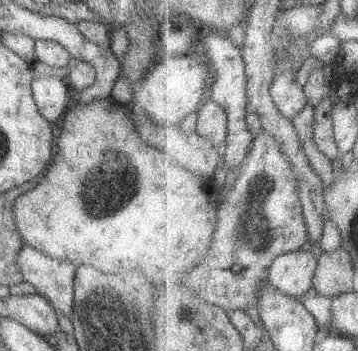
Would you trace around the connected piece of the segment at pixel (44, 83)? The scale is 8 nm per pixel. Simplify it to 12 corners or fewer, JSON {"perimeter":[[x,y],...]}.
{"perimeter":[[59,75],[31,83],[39,114],[60,120],[73,89]]}

